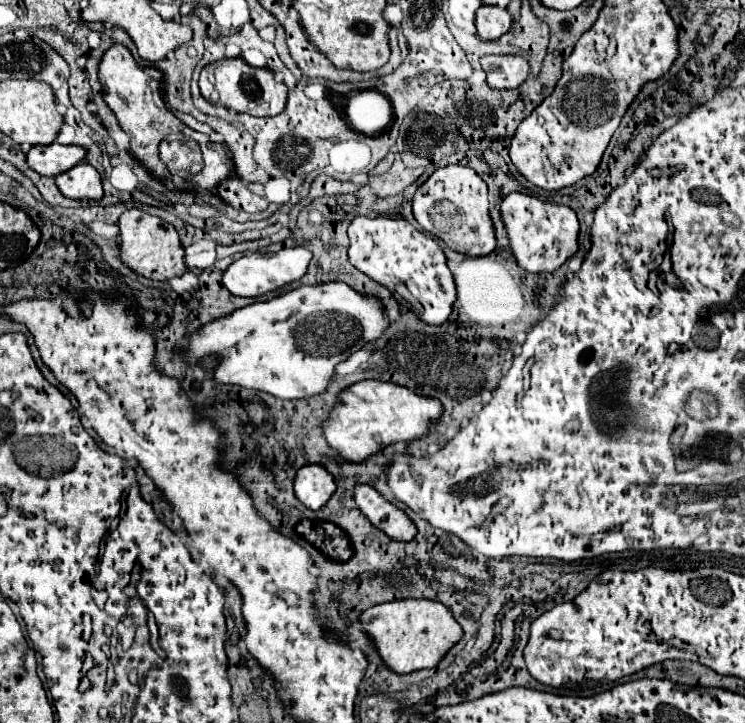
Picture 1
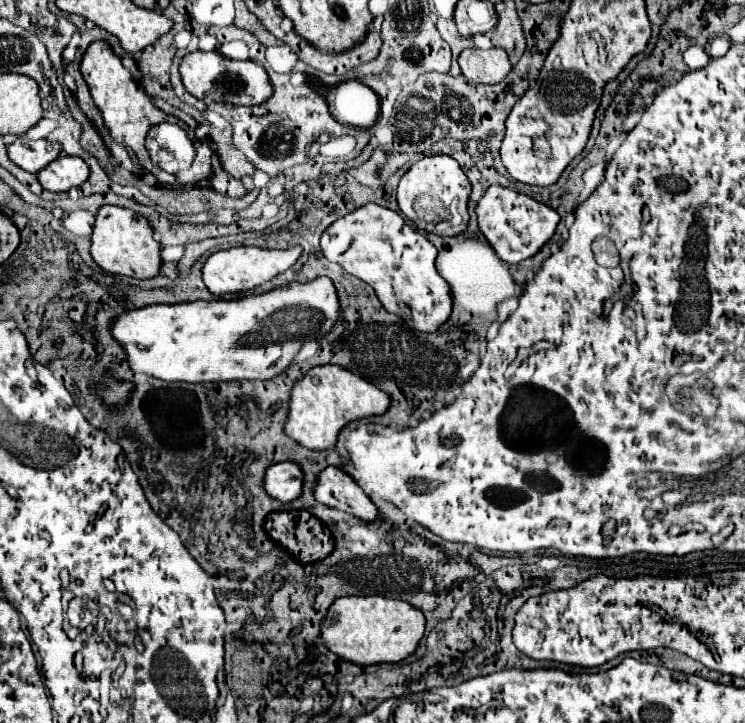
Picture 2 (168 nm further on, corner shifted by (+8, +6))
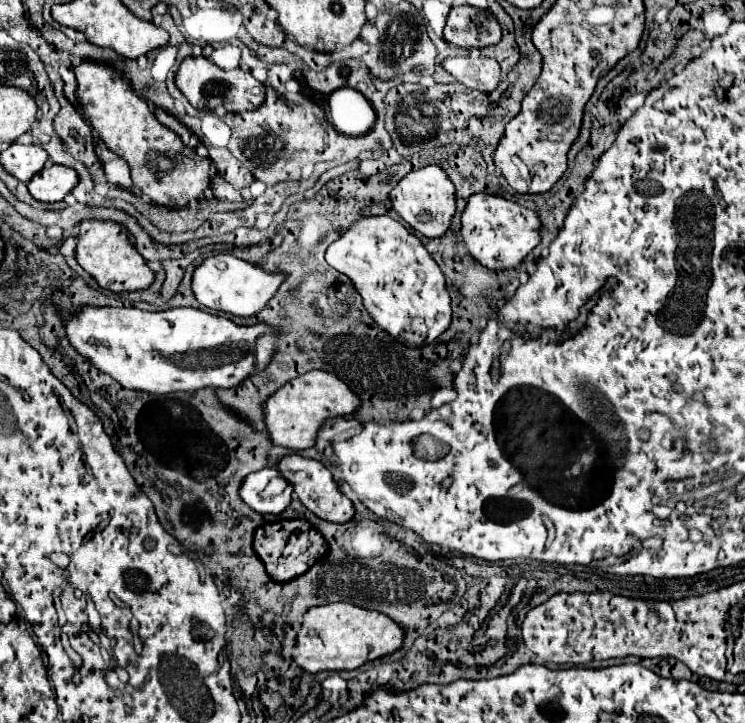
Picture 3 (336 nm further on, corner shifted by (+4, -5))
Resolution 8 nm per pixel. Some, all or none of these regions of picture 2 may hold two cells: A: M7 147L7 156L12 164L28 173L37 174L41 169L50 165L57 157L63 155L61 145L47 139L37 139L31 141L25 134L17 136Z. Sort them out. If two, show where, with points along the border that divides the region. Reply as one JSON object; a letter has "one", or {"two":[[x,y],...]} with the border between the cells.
{"A":"one"}

